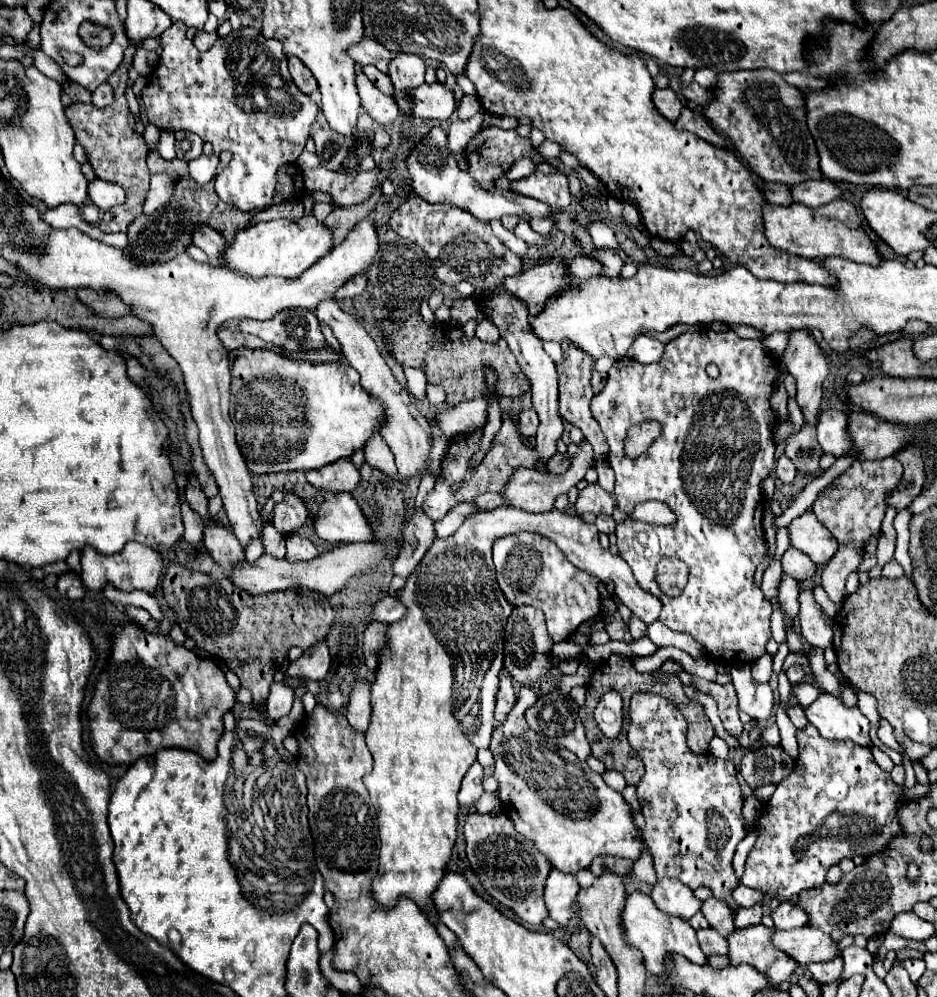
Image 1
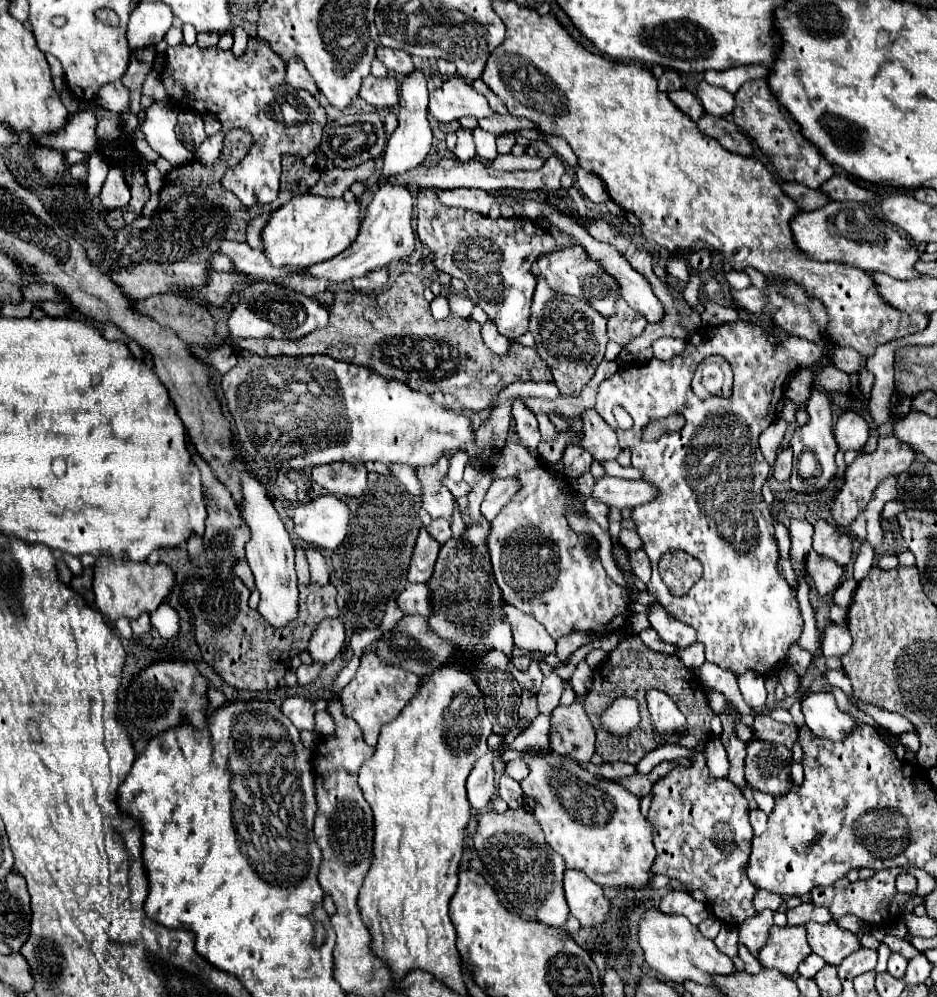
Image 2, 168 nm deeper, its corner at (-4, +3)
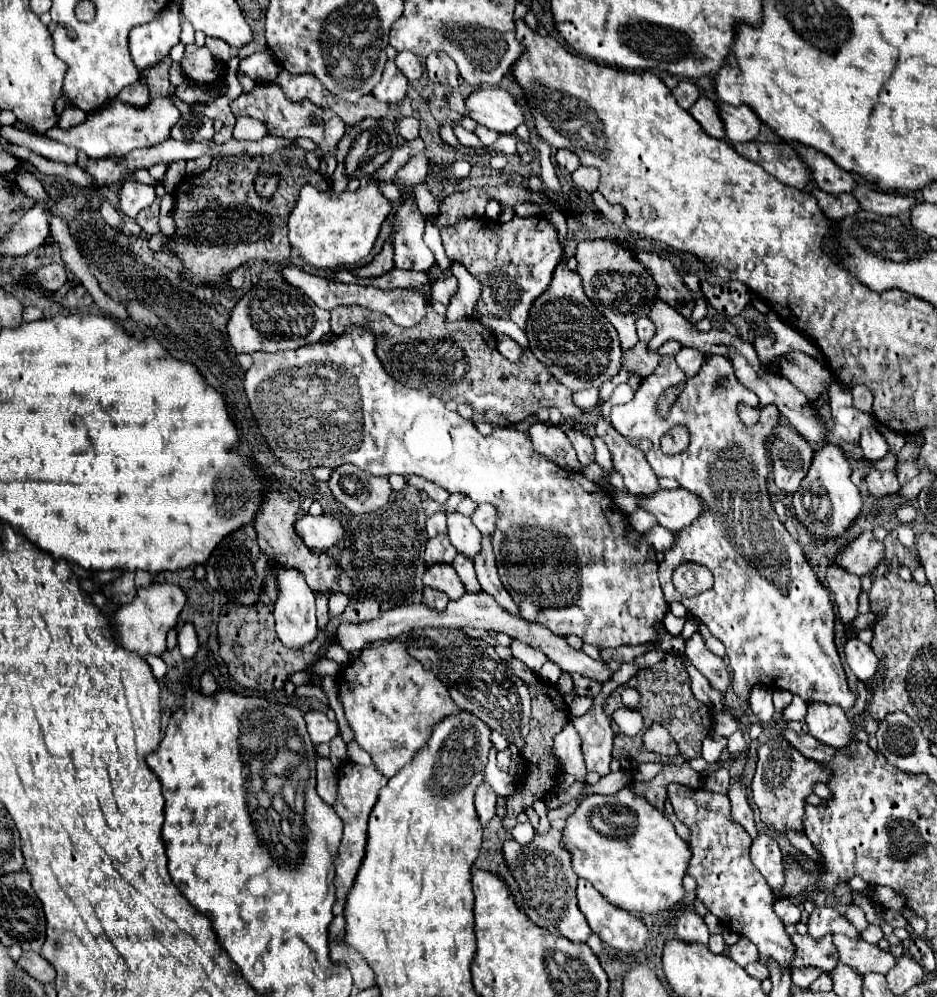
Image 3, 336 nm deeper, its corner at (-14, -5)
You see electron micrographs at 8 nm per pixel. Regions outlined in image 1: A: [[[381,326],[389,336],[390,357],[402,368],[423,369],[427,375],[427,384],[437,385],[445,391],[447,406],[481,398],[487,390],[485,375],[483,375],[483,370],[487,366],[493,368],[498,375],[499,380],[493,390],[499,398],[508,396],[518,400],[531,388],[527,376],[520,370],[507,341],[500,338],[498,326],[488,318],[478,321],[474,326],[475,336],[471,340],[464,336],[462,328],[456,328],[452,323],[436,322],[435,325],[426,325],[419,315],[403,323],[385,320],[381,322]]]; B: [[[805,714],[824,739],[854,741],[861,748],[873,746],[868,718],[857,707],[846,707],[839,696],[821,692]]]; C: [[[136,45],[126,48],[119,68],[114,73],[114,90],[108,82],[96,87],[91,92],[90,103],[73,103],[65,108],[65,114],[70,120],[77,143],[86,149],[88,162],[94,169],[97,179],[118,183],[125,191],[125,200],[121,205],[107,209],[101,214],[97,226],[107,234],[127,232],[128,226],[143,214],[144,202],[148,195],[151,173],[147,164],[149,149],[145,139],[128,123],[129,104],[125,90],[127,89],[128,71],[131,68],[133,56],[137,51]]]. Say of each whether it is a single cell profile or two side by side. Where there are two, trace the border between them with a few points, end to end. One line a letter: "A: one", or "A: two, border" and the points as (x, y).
A: two, border (474, 336), (484, 342), (491, 343), (500, 339)
B: one
C: two, border (113, 90), (111, 103), (98, 107), (91, 102)

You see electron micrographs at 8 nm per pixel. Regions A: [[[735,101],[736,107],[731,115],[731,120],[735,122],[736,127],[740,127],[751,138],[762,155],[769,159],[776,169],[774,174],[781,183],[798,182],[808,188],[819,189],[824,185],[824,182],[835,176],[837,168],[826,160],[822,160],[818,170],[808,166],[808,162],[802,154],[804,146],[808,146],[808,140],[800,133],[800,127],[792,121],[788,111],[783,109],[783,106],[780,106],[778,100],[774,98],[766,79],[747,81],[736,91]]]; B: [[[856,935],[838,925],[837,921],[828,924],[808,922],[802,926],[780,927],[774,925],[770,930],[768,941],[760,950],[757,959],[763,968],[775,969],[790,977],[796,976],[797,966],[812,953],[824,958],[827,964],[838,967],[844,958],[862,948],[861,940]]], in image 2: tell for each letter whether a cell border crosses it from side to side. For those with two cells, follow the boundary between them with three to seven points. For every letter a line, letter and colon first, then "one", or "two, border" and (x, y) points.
A: one
B: two, border (805, 925), (806, 938), (812, 952)

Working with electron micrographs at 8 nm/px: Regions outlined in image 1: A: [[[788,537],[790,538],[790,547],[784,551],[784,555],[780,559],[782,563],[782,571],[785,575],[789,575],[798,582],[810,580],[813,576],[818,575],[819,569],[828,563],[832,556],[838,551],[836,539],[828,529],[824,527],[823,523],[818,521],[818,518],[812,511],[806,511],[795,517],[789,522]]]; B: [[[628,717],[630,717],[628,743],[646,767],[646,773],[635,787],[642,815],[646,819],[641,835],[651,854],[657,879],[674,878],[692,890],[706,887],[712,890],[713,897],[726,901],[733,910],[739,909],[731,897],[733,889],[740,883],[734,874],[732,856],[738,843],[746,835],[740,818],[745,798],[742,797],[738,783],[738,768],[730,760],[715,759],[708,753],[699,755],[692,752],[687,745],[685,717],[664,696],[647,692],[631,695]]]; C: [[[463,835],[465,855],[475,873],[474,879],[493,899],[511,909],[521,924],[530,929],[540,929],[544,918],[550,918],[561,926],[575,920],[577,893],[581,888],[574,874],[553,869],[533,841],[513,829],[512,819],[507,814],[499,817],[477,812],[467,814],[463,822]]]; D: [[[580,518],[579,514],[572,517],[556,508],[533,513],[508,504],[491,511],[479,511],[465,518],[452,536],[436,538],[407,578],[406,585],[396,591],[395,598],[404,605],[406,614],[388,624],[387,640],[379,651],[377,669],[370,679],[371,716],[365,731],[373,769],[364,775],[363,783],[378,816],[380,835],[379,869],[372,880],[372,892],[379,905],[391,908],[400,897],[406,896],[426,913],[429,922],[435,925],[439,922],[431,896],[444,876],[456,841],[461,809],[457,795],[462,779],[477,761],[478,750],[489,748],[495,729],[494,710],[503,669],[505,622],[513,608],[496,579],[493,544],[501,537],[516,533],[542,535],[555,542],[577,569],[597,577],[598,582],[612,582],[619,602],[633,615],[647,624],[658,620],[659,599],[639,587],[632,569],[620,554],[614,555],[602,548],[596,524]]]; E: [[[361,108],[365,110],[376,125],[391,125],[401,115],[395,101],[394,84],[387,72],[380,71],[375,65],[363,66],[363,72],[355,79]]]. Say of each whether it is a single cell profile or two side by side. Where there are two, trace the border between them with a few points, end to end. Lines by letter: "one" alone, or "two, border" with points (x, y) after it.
A: two, border (791, 546), (801, 550), (818, 570)
B: one
C: two, border (552, 868), (545, 878), (542, 891), (543, 901), (549, 917)
D: one
E: two, border (363, 72), (382, 92), (394, 98)

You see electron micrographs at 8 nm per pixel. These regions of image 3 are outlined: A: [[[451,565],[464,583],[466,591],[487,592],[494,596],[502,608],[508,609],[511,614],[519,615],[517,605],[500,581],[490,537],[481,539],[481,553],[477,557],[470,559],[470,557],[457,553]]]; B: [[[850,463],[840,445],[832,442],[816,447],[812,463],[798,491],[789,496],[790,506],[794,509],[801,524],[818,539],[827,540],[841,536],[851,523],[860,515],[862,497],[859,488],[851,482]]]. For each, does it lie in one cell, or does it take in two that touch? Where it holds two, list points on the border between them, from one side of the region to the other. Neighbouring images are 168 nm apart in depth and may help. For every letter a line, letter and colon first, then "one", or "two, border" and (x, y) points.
A: two, border (472, 559), (476, 579), (481, 590)
B: one

